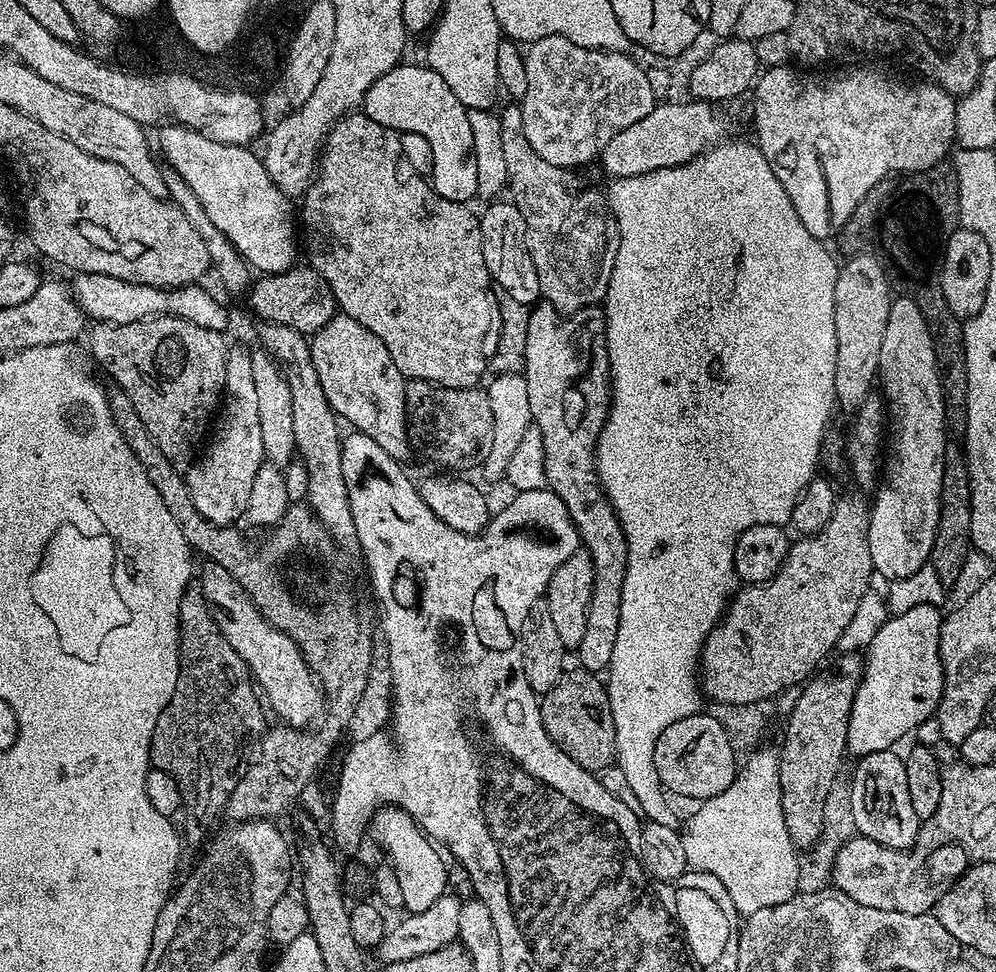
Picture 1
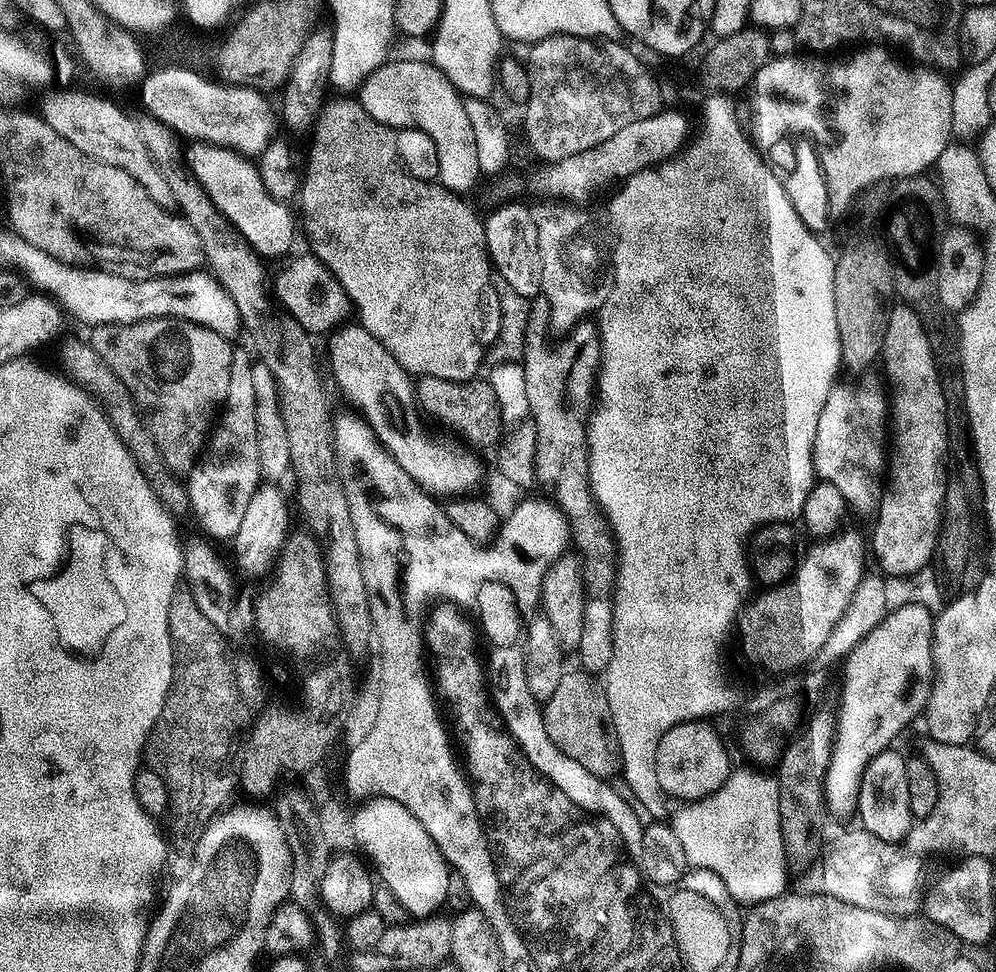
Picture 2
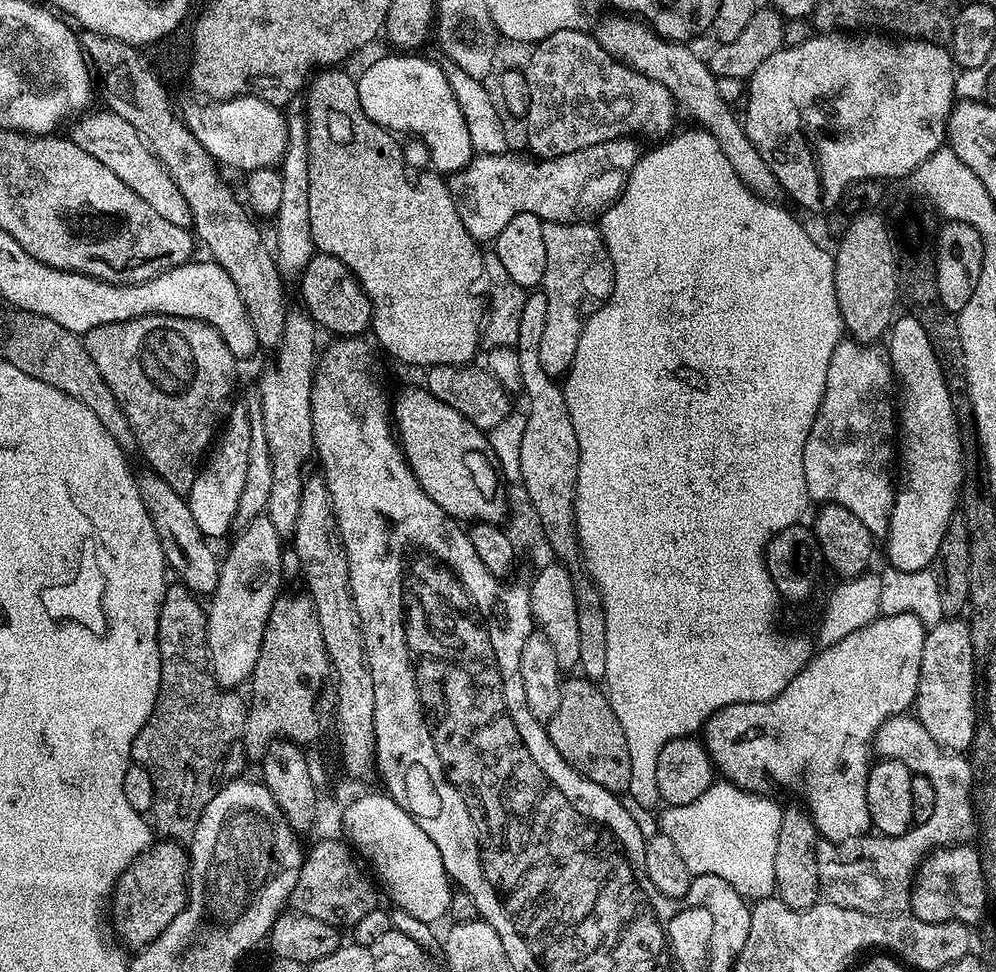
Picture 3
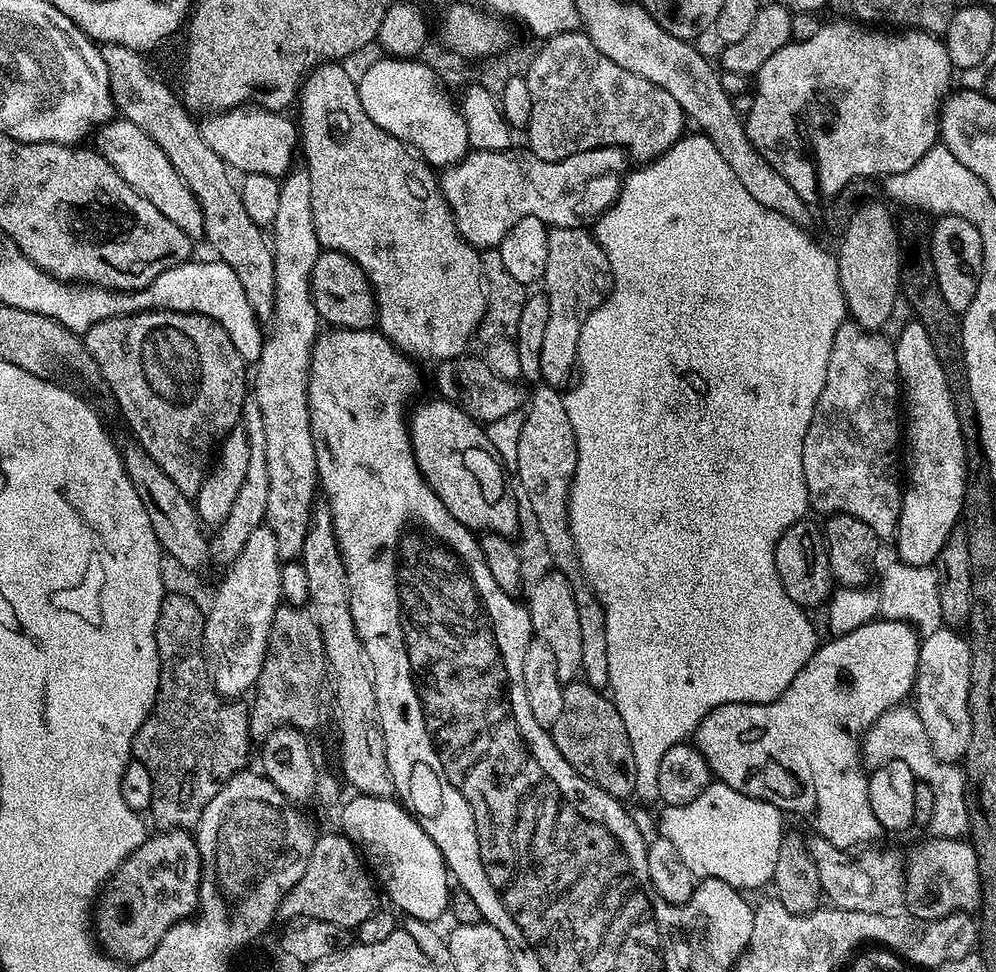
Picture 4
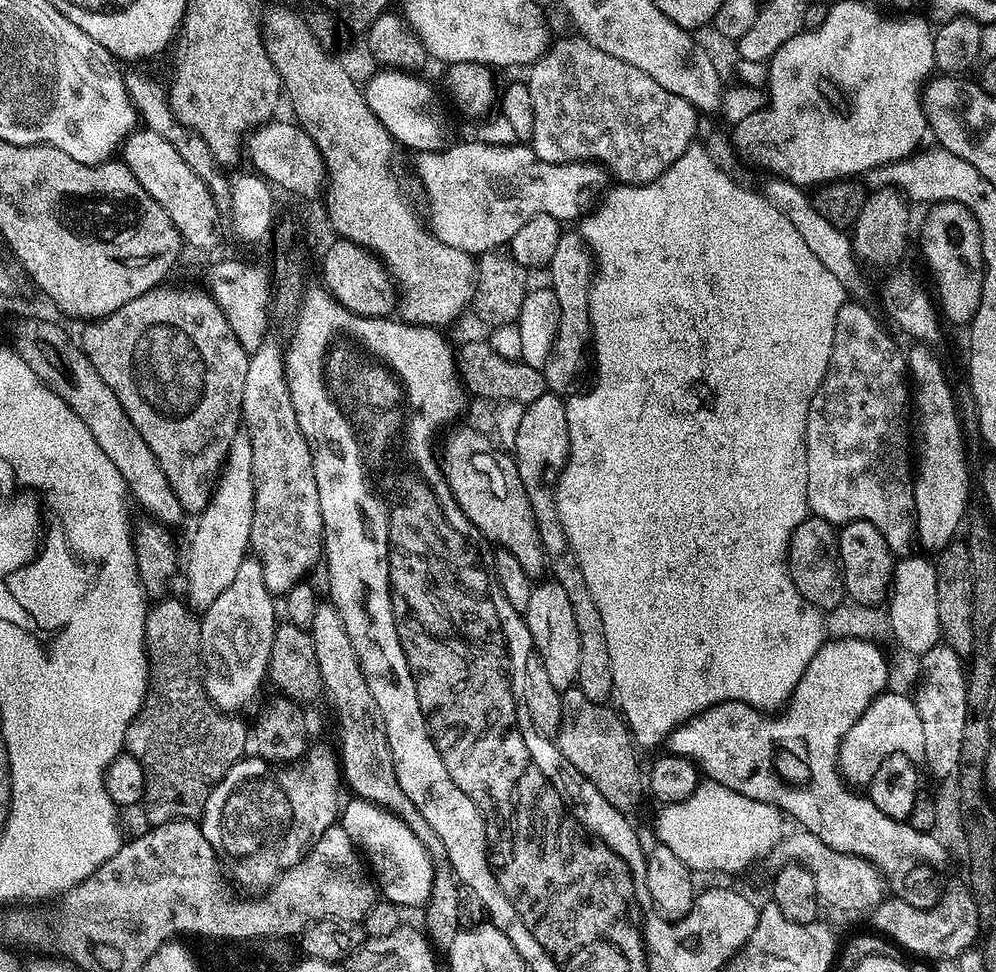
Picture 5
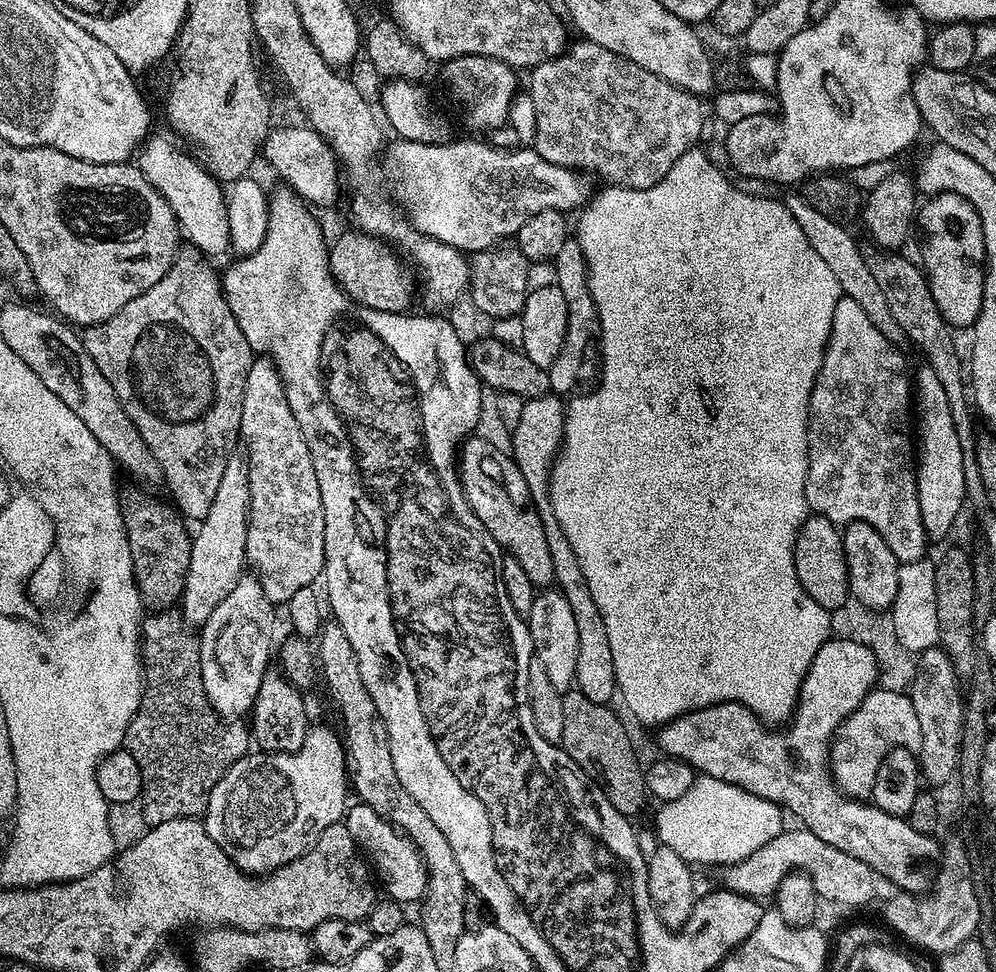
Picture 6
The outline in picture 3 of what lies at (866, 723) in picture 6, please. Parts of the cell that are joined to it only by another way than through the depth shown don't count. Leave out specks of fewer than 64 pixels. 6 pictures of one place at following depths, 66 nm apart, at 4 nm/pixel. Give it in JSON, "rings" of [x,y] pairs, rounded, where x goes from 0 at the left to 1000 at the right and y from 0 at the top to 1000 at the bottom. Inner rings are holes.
{"rings":[[[898,735],[891,741],[880,756],[878,770],[889,782],[905,782],[911,790],[915,790],[922,798],[934,800],[940,809],[940,837],[936,860],[925,858],[918,867],[921,874],[929,879],[935,878],[941,870],[968,870],[972,864],[981,859],[982,835],[978,830],[978,799],[976,783],[971,777],[961,776],[945,770],[934,755],[930,755],[930,747],[916,735]]]}

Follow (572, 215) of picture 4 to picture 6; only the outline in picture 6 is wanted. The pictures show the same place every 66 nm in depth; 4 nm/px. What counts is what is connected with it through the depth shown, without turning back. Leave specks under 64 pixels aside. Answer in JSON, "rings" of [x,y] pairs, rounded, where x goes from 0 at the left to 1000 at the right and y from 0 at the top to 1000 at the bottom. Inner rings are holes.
{"rings":[[[399,143],[398,148],[391,152],[389,149],[390,181],[398,188],[401,213],[423,243],[432,243],[467,261],[483,259],[509,248],[506,247],[509,243],[510,246],[517,244],[518,238],[529,226],[536,224],[536,220],[544,220],[544,216],[560,216],[570,220],[573,214],[585,215],[591,205],[590,189],[581,176],[556,171],[556,167],[548,167],[548,163],[541,160],[533,151],[522,150],[510,155],[497,152],[490,146],[485,148],[482,145],[485,143],[474,143],[478,144],[458,144],[455,148]]]}

